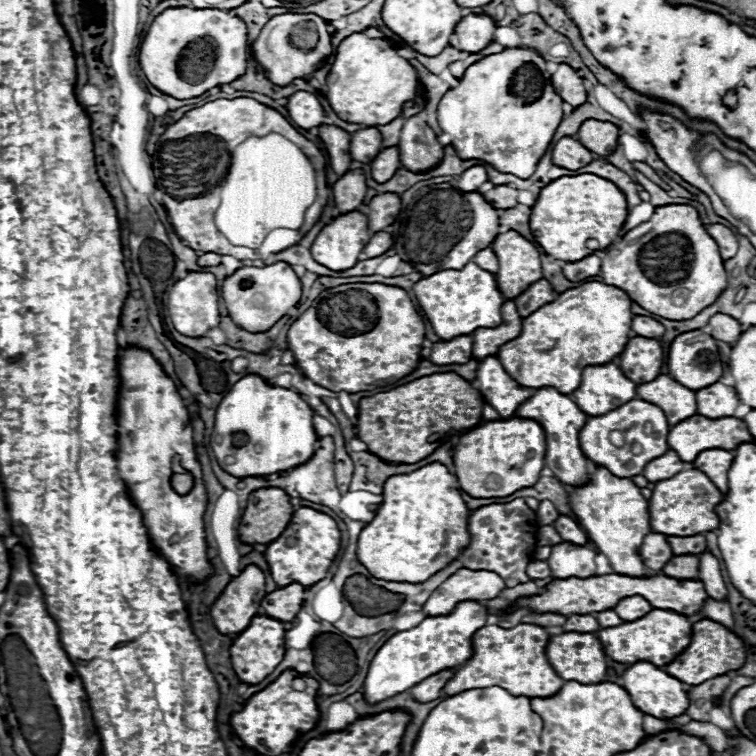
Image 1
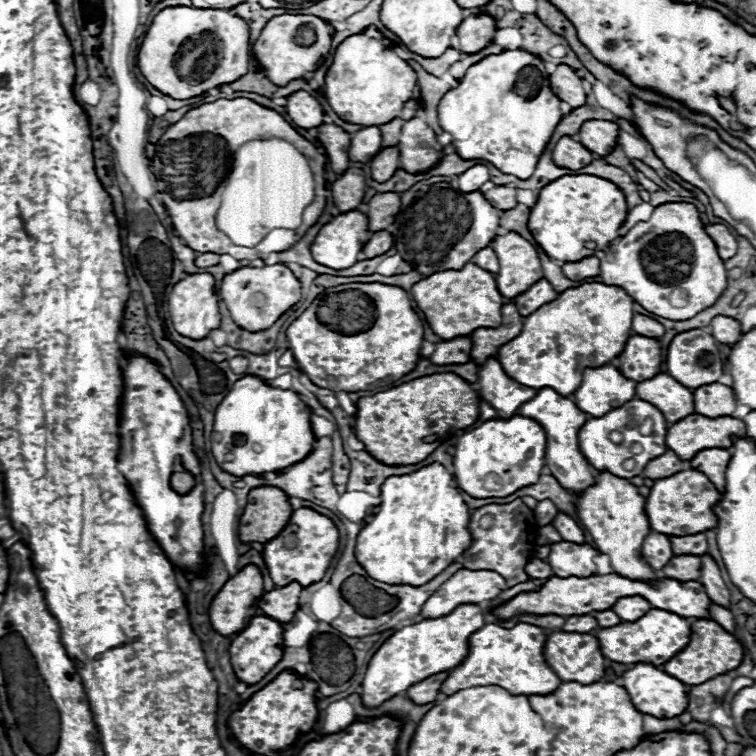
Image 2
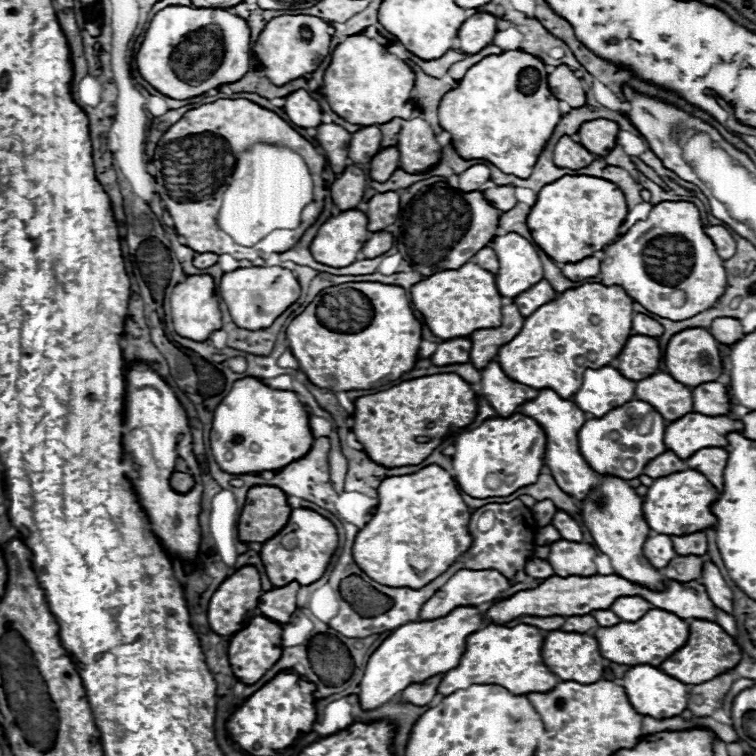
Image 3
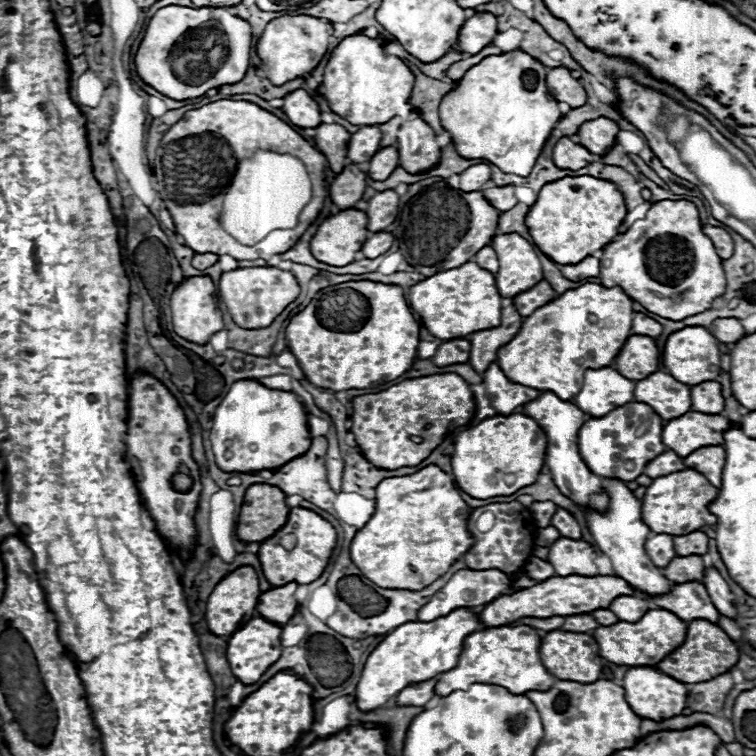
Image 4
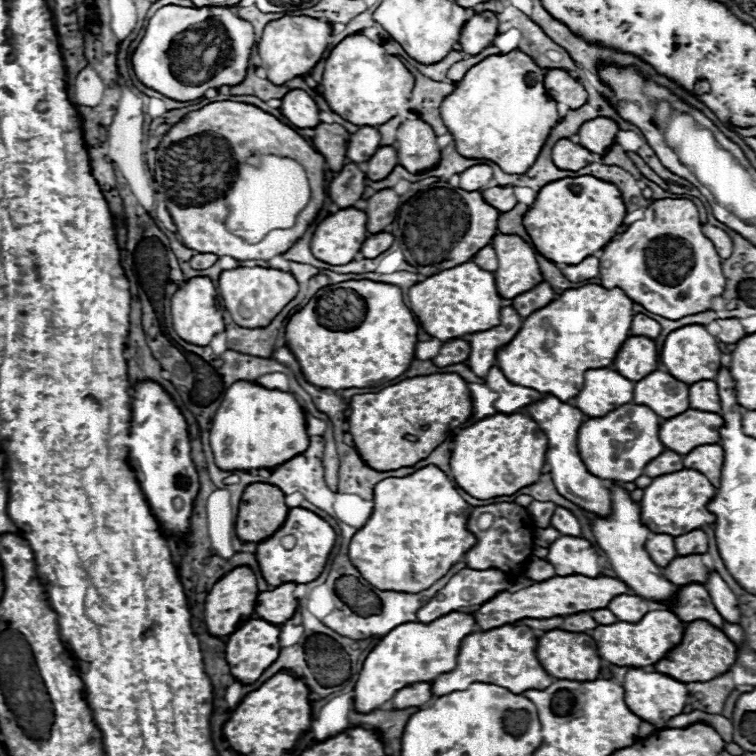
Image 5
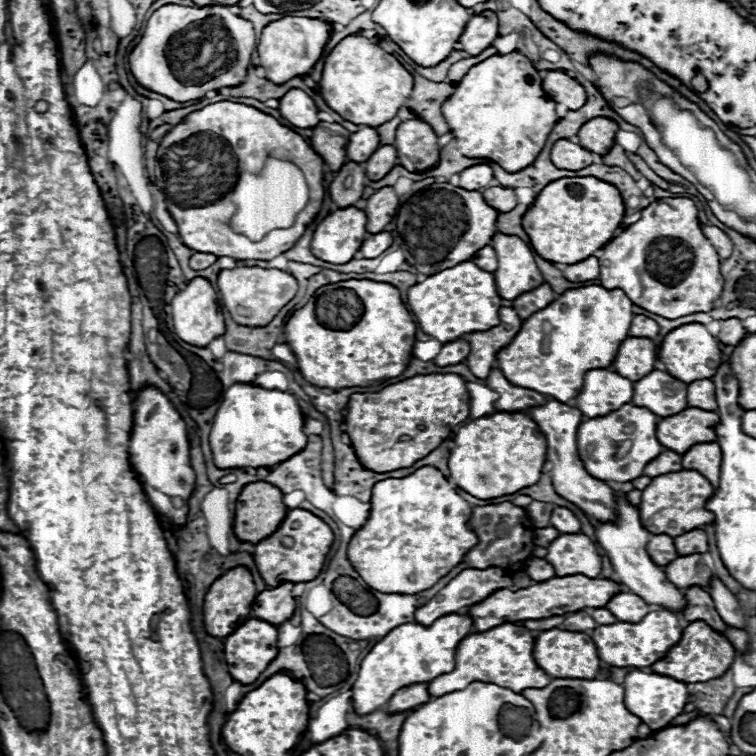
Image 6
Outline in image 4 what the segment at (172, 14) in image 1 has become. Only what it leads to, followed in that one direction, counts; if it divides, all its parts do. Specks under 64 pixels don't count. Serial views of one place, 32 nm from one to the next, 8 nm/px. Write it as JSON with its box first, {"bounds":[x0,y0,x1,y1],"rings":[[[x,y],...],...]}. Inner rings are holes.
{"bounds":[134,6,252,100],"rings":[[[166,6],[160,8],[148,22],[144,40],[134,56],[136,72],[138,76],[158,90],[160,94],[172,98],[172,100],[190,100],[206,94],[210,88],[218,88],[222,84],[240,82],[244,74],[248,72],[248,60],[250,60],[250,48],[252,48],[252,28],[246,20],[234,16],[228,12],[228,8],[188,8],[188,6]],[[192,68],[208,68],[208,78],[200,82],[198,78],[192,80]]]}

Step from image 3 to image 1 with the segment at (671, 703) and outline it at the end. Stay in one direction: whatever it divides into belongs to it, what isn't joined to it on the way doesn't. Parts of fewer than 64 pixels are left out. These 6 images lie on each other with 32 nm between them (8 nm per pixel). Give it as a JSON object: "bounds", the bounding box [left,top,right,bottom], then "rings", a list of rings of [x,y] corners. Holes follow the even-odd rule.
{"bounds":[622,662,688,718],"rings":[[[650,662],[632,664],[624,672],[622,680],[624,680],[624,688],[628,690],[628,694],[632,698],[632,704],[644,714],[650,714],[654,718],[676,718],[676,716],[684,714],[686,708],[688,708],[686,686],[680,680],[676,680],[674,676],[670,676],[668,672],[664,672],[662,668],[650,664]]]}

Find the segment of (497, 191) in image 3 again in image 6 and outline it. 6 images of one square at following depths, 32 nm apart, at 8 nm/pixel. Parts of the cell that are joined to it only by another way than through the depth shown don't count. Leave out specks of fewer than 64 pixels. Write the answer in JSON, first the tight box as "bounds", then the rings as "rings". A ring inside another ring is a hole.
{"bounds":[482,186,518,212],"rings":[[[494,186],[494,188],[486,188],[482,192],[484,200],[496,208],[498,212],[504,212],[504,210],[512,210],[518,202],[516,202],[516,196],[514,196],[514,190],[512,188],[504,188],[504,186]]]}

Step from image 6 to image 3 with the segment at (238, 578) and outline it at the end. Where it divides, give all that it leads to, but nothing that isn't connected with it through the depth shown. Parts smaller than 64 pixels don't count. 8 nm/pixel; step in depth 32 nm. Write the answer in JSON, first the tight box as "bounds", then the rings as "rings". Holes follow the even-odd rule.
{"bounds":[208,566,262,636],"rings":[[[244,566],[228,576],[208,604],[210,628],[220,636],[242,630],[258,606],[262,594],[260,574],[254,566]]]}

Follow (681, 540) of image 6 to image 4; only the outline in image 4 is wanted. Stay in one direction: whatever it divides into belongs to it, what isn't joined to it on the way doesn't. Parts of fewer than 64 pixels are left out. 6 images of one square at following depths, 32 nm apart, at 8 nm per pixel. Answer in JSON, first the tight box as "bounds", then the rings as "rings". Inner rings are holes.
{"bounds":[672,530,708,556],"rings":[[[700,530],[684,534],[684,536],[676,536],[676,538],[672,538],[672,542],[676,546],[678,556],[690,556],[690,554],[702,556],[708,550],[708,536]]]}

